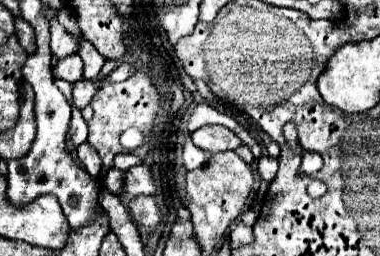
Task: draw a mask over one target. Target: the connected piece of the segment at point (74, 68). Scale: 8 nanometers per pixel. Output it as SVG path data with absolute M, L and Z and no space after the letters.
M77 53L57 61L57 65L51 67L53 77L65 79L67 83L77 83L83 79L83 61Z

